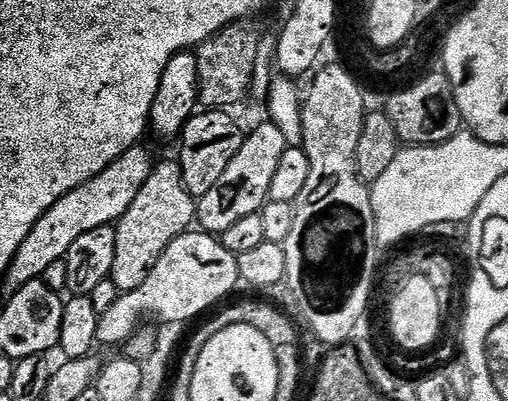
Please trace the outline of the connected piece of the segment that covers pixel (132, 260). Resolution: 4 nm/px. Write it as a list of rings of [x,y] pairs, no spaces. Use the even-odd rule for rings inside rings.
[[[165,160],[156,165],[150,176],[145,182],[143,182],[142,189],[139,190],[138,194],[135,195],[135,200],[131,202],[131,206],[126,213],[121,216],[121,219],[118,220],[115,224],[117,233],[115,234],[115,266],[113,267],[113,275],[111,279],[113,280],[115,286],[117,287],[118,293],[121,294],[133,294],[138,290],[136,288],[144,289],[149,282],[149,271],[155,266],[155,262],[163,254],[163,250],[167,250],[167,246],[170,242],[174,240],[177,236],[182,236],[184,232],[190,231],[194,227],[195,217],[197,214],[197,206],[194,200],[194,197],[190,196],[187,189],[185,189],[185,183],[181,180],[181,165],[180,163],[174,162],[173,164],[169,160]]]

